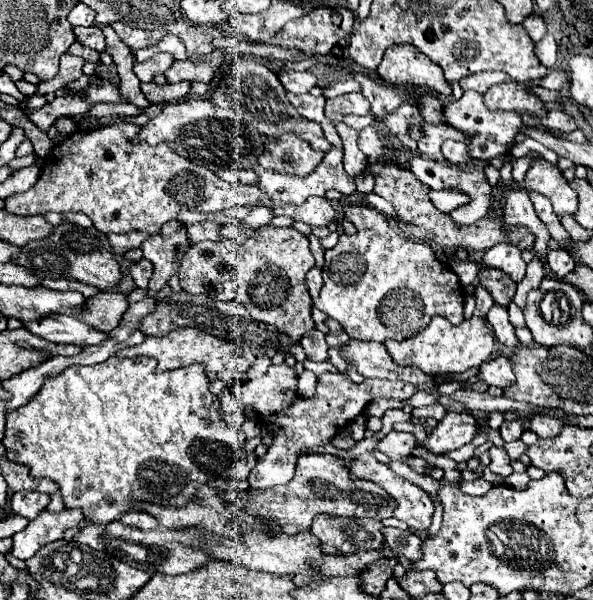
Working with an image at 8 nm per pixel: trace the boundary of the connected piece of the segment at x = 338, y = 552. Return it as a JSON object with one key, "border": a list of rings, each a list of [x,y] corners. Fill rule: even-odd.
{"border":[[[318,516],[312,534],[324,544],[322,550],[332,556],[350,556],[358,550],[380,550],[386,540],[382,522],[370,518],[326,518]]]}

